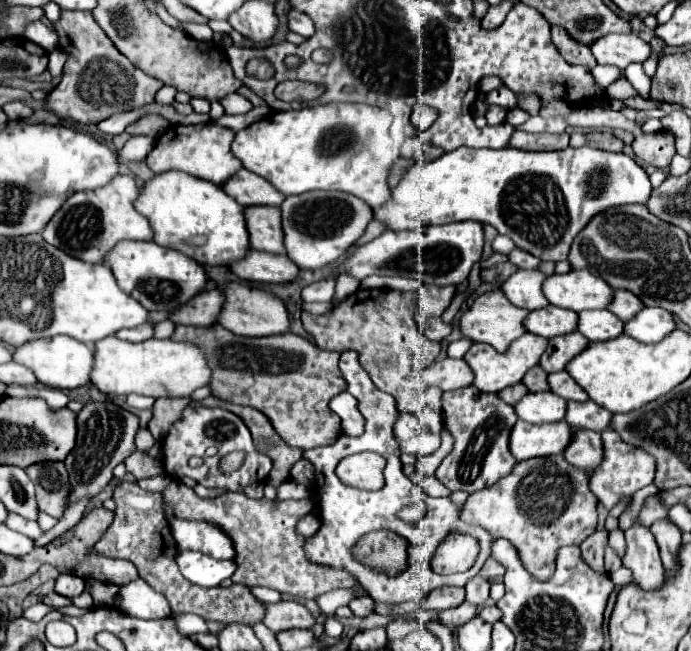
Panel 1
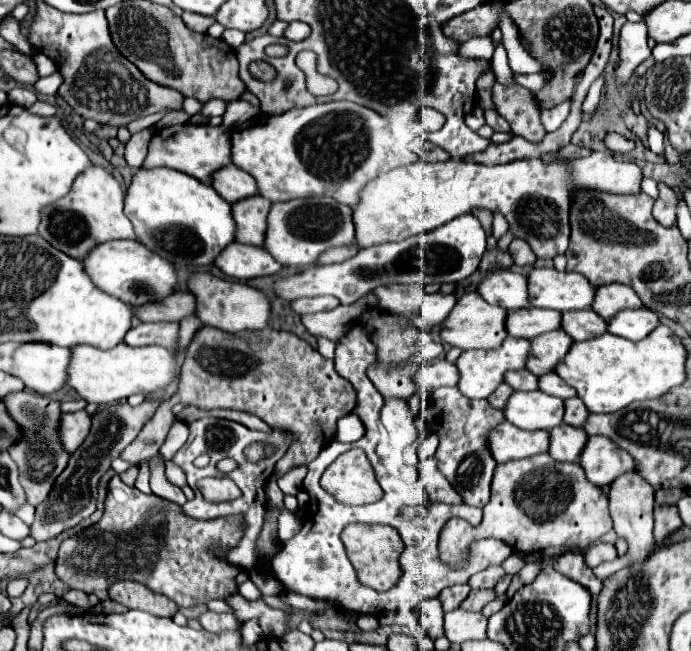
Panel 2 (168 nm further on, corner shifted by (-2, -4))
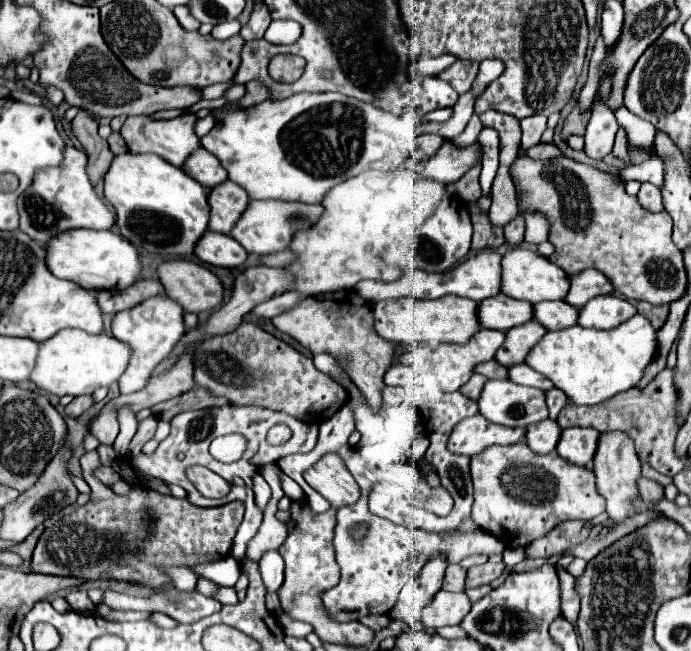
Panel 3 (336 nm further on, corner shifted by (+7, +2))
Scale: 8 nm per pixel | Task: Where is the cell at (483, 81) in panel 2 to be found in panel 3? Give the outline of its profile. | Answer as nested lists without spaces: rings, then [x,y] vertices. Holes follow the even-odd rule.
[[[459,60],[459,62],[451,64],[445,72],[441,72],[439,78],[449,82],[457,90],[457,94],[465,94],[473,86],[473,82],[477,78],[477,70],[479,70],[479,62]]]

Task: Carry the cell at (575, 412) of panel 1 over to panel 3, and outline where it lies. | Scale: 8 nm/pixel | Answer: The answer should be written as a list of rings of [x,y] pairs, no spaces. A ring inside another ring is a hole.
[[[553,388],[553,390],[547,390],[545,394],[547,394],[549,418],[551,418],[551,420],[555,420],[555,418],[557,418],[557,414],[559,414],[559,412],[565,408],[565,404],[567,404],[569,400],[567,400],[567,396],[563,396],[563,392],[559,392],[557,388]]]

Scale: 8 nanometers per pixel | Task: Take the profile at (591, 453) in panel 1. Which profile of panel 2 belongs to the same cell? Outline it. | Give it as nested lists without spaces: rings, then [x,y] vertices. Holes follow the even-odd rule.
[[[560,424],[550,430],[548,452],[558,462],[576,462],[586,440],[588,440],[588,434],[584,434],[584,430],[568,424]]]

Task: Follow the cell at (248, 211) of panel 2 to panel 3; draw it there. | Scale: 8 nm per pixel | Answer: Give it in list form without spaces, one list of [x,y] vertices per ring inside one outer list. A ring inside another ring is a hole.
[[[227,180],[227,184],[219,184],[213,190],[209,190],[209,206],[211,206],[209,230],[231,234],[239,216],[245,212],[247,204],[249,194],[231,180]]]

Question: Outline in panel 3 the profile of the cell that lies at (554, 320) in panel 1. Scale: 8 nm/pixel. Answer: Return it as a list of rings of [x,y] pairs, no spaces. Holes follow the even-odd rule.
[[[497,294],[489,300],[479,302],[479,322],[483,328],[507,332],[519,324],[531,322],[533,304],[511,300],[509,296]]]

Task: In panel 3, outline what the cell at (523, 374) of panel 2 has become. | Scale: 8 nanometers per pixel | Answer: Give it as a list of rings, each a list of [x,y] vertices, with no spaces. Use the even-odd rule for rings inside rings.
[[[489,360],[489,362],[483,362],[483,364],[475,366],[475,372],[483,374],[483,376],[487,376],[487,378],[499,378],[499,380],[509,378],[507,366],[501,366],[497,360]]]

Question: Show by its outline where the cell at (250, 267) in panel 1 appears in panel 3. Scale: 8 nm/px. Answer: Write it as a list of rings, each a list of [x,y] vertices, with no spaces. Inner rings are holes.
[[[207,232],[195,246],[195,256],[221,268],[239,268],[247,262],[247,250],[231,236]]]

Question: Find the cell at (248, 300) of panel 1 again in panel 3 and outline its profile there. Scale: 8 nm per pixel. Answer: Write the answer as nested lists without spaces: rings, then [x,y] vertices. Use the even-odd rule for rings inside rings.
[[[171,260],[157,268],[157,274],[171,296],[185,312],[213,312],[223,304],[223,284],[205,266],[191,260]]]

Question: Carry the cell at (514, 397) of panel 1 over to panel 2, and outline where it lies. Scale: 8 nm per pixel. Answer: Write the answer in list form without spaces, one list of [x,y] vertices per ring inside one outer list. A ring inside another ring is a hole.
[[[500,384],[486,400],[490,402],[490,406],[494,406],[494,408],[504,408],[504,402],[508,400],[508,394],[512,394],[514,390],[508,386],[508,384]]]

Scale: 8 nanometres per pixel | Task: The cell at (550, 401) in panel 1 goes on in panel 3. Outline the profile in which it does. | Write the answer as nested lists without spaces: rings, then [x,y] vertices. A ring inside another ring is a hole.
[[[489,380],[479,398],[481,414],[503,426],[527,426],[549,418],[545,392],[511,380]]]

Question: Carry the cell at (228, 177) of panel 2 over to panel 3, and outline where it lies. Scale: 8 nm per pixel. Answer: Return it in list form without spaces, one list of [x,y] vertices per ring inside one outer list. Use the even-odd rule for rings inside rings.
[[[205,148],[193,152],[183,164],[183,170],[205,188],[215,188],[227,180],[227,170],[223,168],[223,164]]]

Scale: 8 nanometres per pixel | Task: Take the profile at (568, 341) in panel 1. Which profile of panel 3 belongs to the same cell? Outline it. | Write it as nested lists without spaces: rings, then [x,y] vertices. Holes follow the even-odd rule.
[[[531,320],[527,324],[521,324],[519,328],[517,326],[511,328],[507,332],[503,348],[499,348],[499,352],[495,354],[495,360],[499,364],[505,364],[505,366],[515,366],[515,364],[525,362],[527,352],[531,352],[531,348],[535,344],[539,344],[539,340],[545,334],[547,334],[547,330],[535,320]]]

